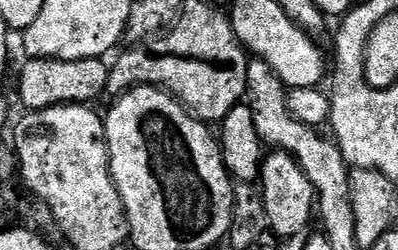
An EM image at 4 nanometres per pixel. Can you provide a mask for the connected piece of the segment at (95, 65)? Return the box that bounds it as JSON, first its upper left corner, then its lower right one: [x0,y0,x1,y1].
[18,57,111,110]

